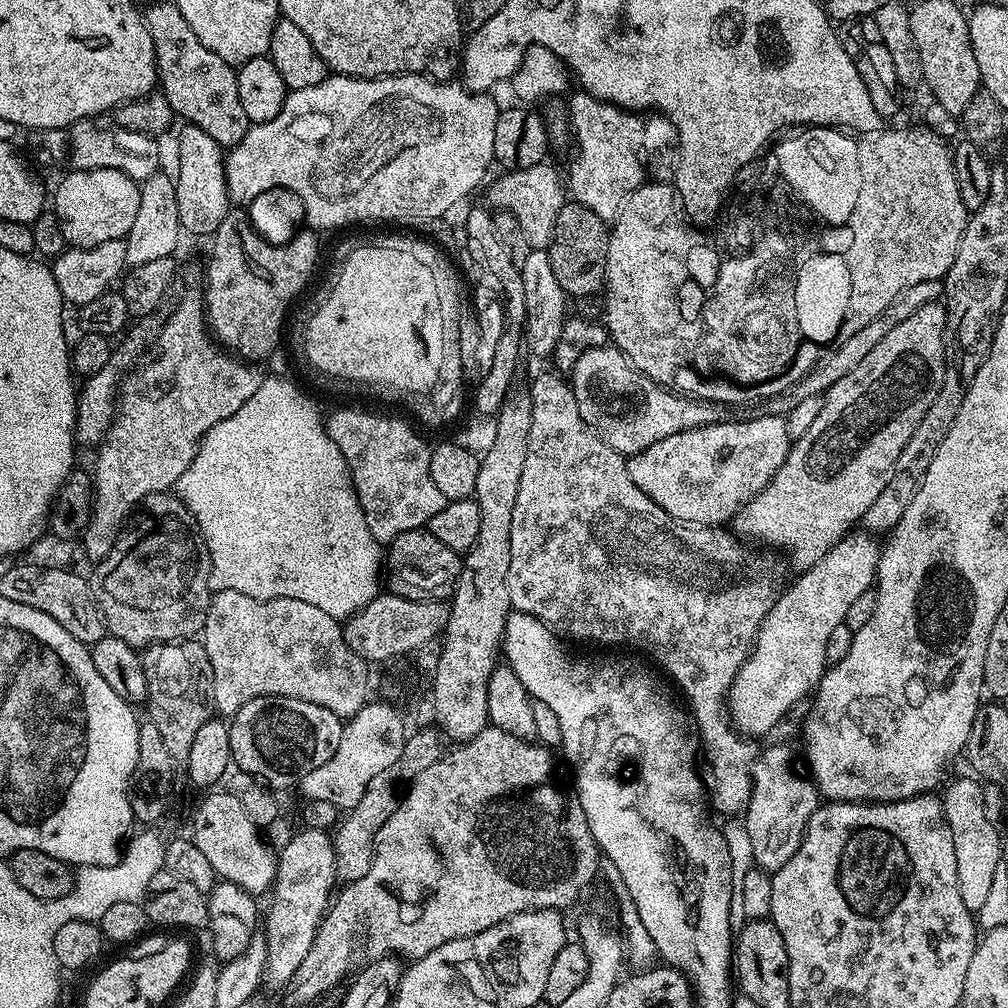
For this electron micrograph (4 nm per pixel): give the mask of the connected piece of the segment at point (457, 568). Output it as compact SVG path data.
M415 528L392 540L386 550L384 576L387 591L411 600L447 599L463 568L463 557L443 545L427 528Z

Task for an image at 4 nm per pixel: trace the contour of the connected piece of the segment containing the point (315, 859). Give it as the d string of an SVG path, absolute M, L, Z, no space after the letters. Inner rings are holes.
M305 827L301 831L285 842L284 849L279 849L275 883L270 890L272 905L268 908L267 916L266 913L264 916L267 942L264 978L267 985L269 982L277 988L288 984L299 963L306 958L307 951L313 945L317 926L324 919L338 884L333 837L322 829Z

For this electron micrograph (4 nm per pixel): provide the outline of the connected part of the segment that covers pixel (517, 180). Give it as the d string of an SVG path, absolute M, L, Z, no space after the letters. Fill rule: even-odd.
M545 162L529 168L513 168L505 171L492 185L489 183L487 203L493 209L514 214L526 234L526 242L531 248L547 249L552 241L558 210L566 203L566 184L560 176Z

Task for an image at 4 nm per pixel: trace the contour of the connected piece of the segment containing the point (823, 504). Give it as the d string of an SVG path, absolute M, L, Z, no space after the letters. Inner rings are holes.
M943 303L927 304L914 310L914 314L910 314L906 322L898 322L898 326L894 326L894 330L890 330L890 334L886 334L886 338L882 338L882 342L878 342L878 346L874 346L850 374L846 374L846 378L838 378L838 382L828 388L823 394L822 410L818 410L818 418L814 418L810 430L795 437L786 462L782 462L774 478L749 504L741 504L740 511L732 517L730 524L737 537L769 549L781 548L788 552L796 570L803 570L814 566L814 562L832 551L838 541L863 521L866 510L874 506L874 498L882 494L888 471L894 462L898 462L902 446L910 442L910 434L918 430L922 414L926 414L930 402L938 398L944 373L945 326Z

